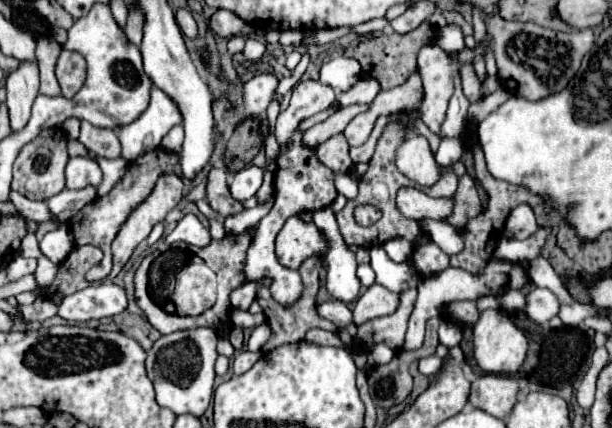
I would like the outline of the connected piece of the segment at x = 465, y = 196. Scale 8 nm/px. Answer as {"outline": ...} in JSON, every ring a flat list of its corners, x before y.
{"outline":[[465,173,459,177,459,187,457,187,457,193,453,195,453,211,447,217,447,223,461,229,467,223,467,219,479,213,481,213,481,201,477,195,475,181]]}

